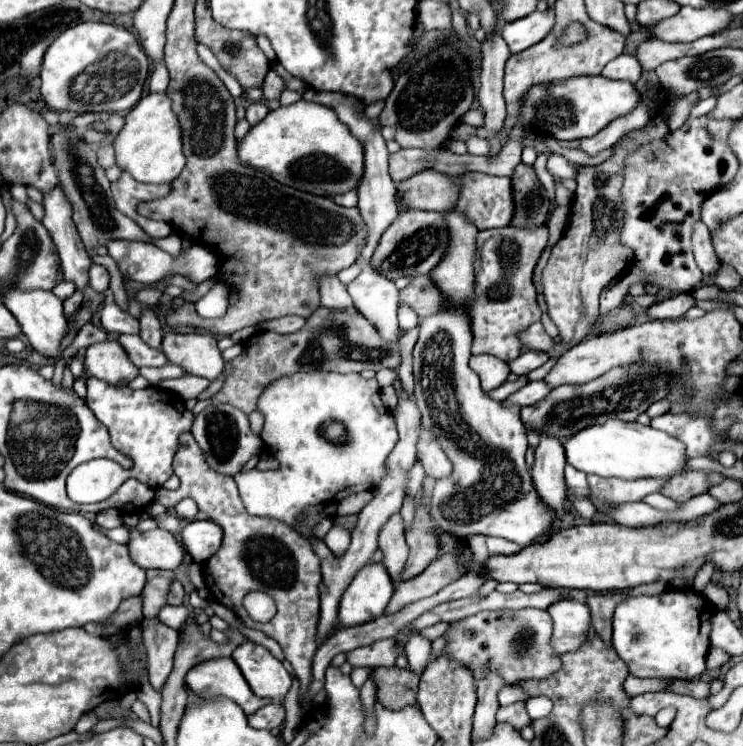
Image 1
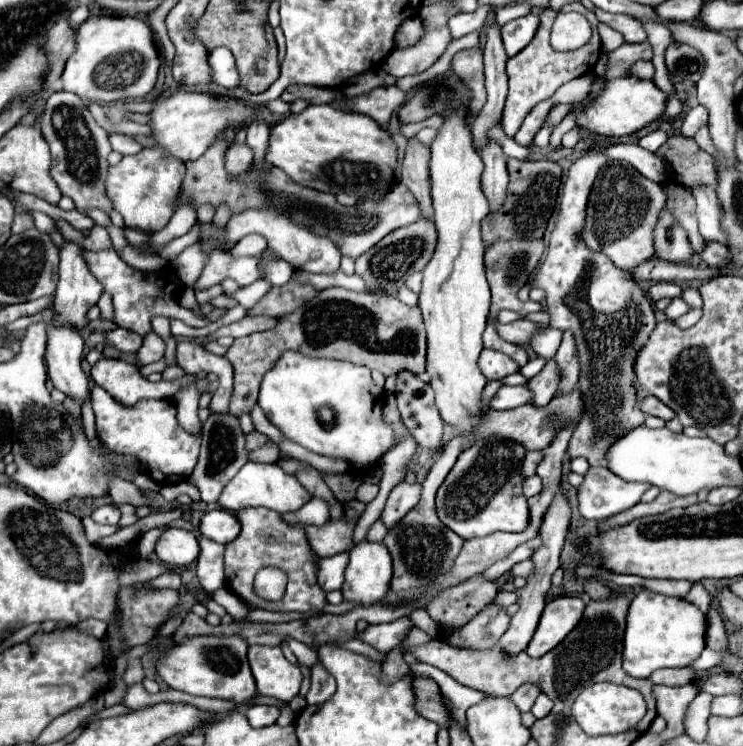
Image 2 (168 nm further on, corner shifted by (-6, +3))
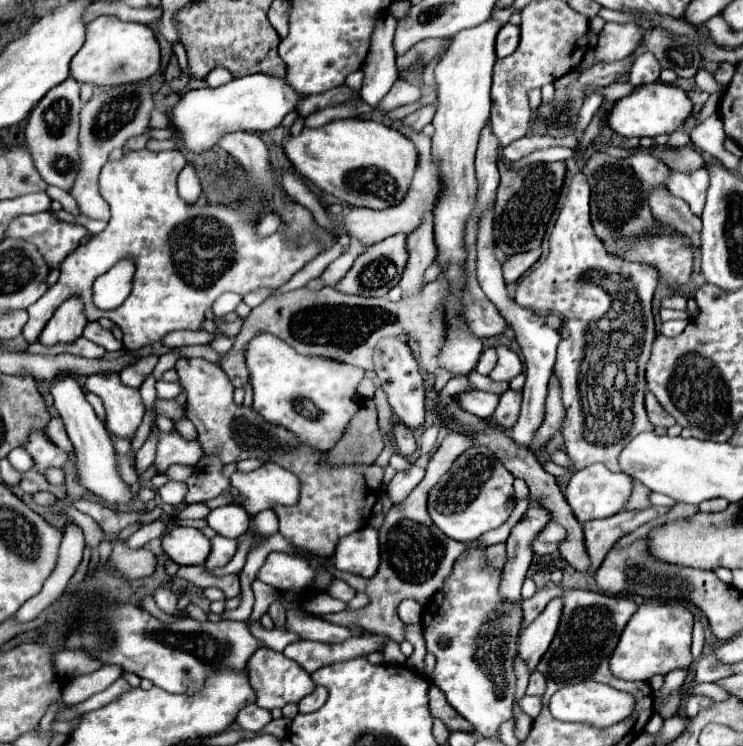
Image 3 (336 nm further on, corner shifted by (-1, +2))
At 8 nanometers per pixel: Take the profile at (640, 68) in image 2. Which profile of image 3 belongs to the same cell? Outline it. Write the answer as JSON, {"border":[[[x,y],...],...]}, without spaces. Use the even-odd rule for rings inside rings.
{"border":[[[644,51],[636,57],[628,83],[632,83],[632,85],[654,83],[654,81],[658,81],[658,77],[660,77],[660,65],[658,65],[656,57],[650,51]]]}

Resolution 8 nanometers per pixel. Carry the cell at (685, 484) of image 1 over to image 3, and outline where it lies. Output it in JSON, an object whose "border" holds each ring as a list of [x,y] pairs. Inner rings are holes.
{"border":[[[648,507],[640,511],[620,511],[606,519],[594,519],[584,523],[584,537],[586,537],[586,549],[592,559],[592,573],[600,567],[606,553],[612,549],[612,545],[626,533],[632,533],[640,525],[658,519],[666,515],[670,507]]]}

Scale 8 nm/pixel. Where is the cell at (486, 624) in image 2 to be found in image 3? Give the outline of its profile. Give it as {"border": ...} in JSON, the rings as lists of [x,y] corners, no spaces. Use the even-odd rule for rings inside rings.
{"border":[[[532,501],[526,511],[526,519],[516,523],[516,527],[512,529],[506,541],[506,563],[504,563],[502,581],[500,581],[500,597],[504,601],[522,603],[520,587],[524,583],[526,571],[534,557],[530,543],[544,529],[548,521],[550,521],[550,515],[538,503]]]}

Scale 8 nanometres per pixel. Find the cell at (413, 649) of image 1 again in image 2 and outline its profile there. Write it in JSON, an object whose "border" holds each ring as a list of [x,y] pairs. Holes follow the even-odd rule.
{"border":[[[413,608],[407,618],[417,626],[417,628],[423,628],[431,638],[439,638],[439,626],[431,620],[431,616],[427,616],[427,610],[425,608]]]}

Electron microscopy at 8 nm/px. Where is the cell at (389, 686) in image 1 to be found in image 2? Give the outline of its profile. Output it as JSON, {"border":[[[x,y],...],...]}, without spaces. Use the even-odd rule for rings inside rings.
{"border":[[[415,676],[413,678],[413,688],[415,688],[415,694],[417,694],[417,704],[415,704],[415,710],[427,718],[427,720],[433,720],[437,722],[439,726],[445,726],[449,728],[451,724],[451,716],[443,704],[443,696],[439,692],[439,686],[435,680],[431,678],[421,678],[421,676]]]}

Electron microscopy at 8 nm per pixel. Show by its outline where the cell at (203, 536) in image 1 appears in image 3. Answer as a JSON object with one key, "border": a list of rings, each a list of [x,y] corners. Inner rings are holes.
{"border":[[[224,505],[224,507],[210,511],[206,521],[218,535],[236,539],[246,533],[252,517],[242,509],[242,505]]]}

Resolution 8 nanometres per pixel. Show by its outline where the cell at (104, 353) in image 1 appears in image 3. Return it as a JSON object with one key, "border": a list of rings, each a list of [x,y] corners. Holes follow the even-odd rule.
{"border":[[[92,373],[84,389],[104,401],[108,431],[132,439],[146,411],[140,391],[122,385],[118,373]]]}

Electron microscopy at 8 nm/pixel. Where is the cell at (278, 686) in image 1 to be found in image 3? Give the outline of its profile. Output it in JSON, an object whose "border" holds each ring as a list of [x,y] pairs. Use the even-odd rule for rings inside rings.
{"border":[[[258,647],[252,657],[248,659],[246,665],[250,685],[258,697],[258,705],[264,709],[274,709],[274,707],[284,707],[286,703],[298,703],[302,697],[314,691],[314,681],[310,675],[292,659],[288,659],[284,653],[272,651],[270,647]]]}

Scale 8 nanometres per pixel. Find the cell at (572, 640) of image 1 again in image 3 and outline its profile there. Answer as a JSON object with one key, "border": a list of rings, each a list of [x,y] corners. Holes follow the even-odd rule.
{"border":[[[556,597],[546,605],[546,609],[538,615],[538,619],[528,629],[522,631],[518,653],[526,661],[530,671],[534,671],[540,657],[546,653],[550,641],[554,639],[560,617],[562,617],[562,599]]]}

